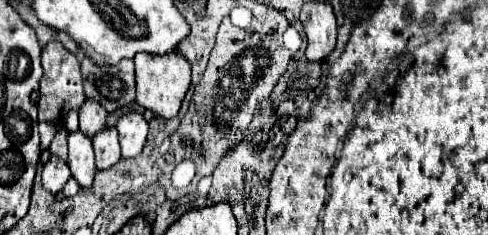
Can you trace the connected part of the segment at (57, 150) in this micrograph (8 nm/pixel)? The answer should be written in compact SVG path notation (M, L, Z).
M61 128L61 132L57 132L55 134L55 138L51 140L51 154L53 156L59 156L61 160L67 160L67 130L65 128Z

